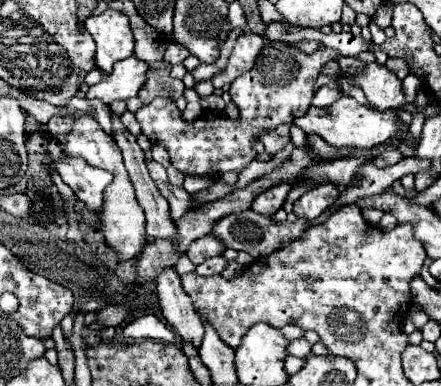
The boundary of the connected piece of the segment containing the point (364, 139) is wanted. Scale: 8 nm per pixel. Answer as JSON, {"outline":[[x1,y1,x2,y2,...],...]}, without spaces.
{"outline":[[339,95,339,99,329,107,309,107,305,115,297,117,293,123,301,127,307,135,315,133,323,137,329,145,341,149,341,147,375,147,379,143,385,143,391,137,399,137,403,141,411,141,411,135,399,135,397,133,397,111,377,111,367,105,359,105,349,95]]}

